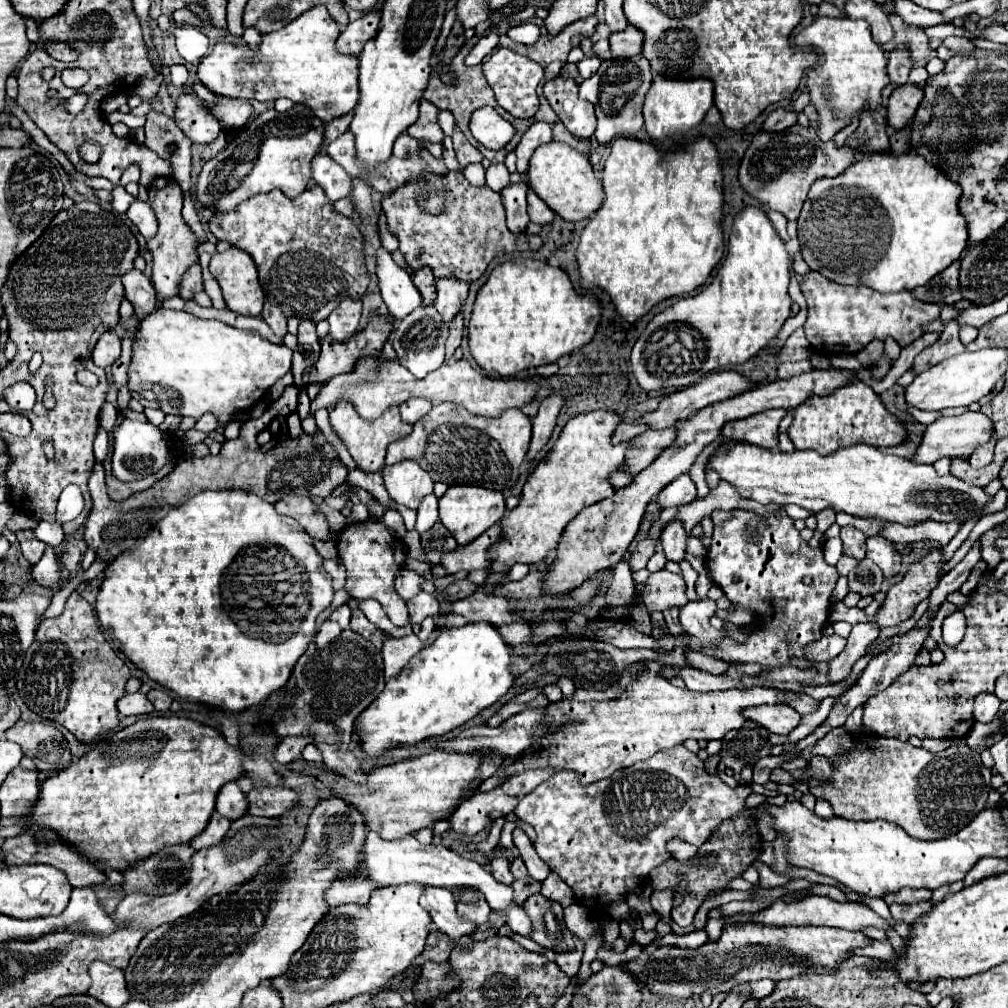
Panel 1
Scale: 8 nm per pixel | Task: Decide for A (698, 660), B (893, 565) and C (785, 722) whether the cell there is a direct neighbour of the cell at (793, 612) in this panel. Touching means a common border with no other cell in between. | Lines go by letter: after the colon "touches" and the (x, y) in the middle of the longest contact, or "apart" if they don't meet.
A: touches (714, 657)
B: apart
C: apart

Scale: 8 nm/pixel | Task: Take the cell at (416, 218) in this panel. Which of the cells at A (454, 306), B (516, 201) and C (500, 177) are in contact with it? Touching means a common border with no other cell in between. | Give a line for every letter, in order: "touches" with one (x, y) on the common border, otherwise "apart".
A: touches (452, 278)
B: touches (505, 219)
C: touches (493, 189)

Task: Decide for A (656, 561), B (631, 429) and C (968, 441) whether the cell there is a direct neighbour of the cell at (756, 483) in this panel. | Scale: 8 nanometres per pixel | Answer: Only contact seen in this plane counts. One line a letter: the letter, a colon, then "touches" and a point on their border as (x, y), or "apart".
A: apart
B: apart
C: touches (920, 463)

